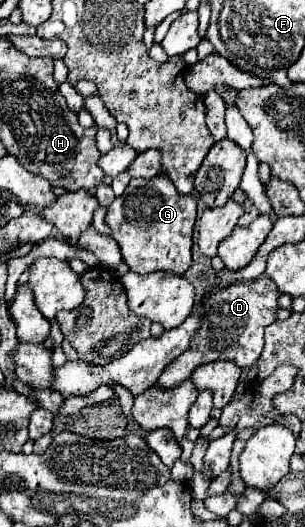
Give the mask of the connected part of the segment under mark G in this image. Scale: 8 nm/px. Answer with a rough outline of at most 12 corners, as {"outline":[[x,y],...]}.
{"outline":[[132,179],[106,223],[138,275],[184,275],[196,199]]}

